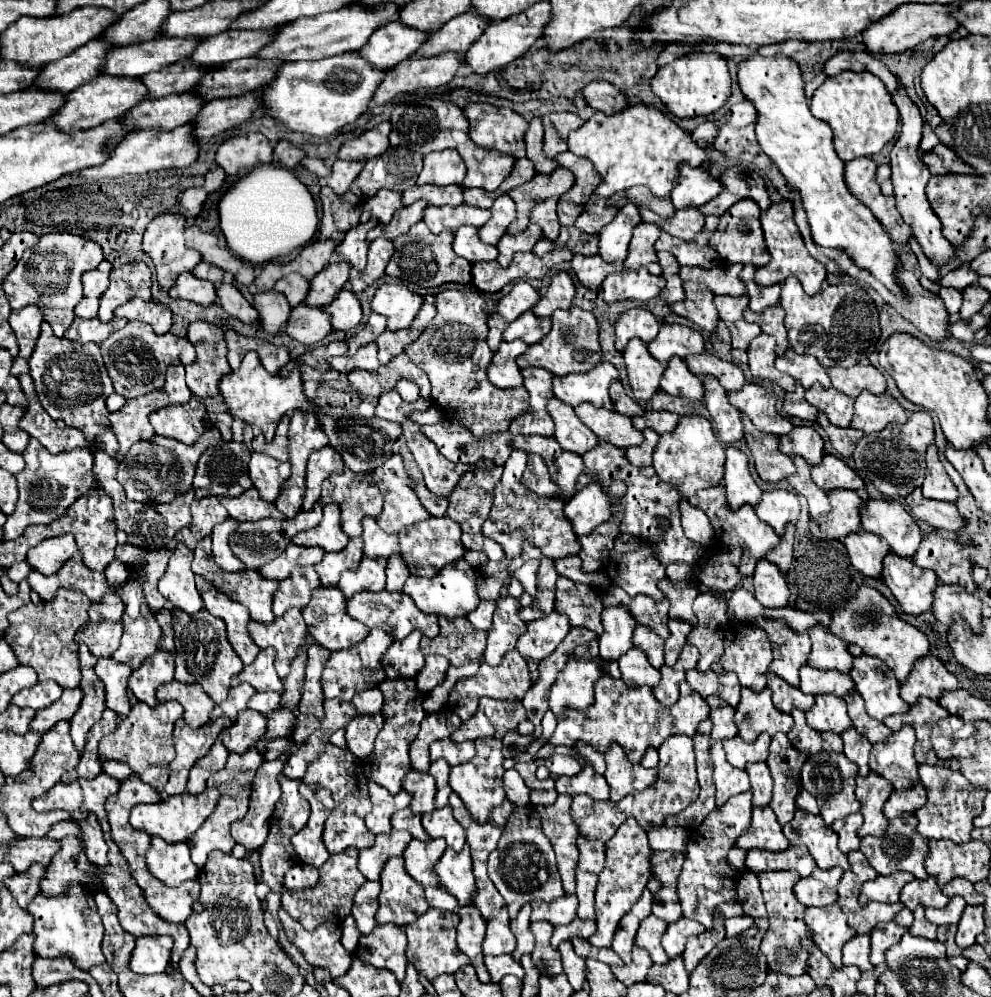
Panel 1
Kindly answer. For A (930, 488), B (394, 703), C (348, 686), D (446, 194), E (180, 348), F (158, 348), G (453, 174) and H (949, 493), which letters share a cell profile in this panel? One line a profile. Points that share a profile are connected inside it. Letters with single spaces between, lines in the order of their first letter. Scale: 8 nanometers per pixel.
A H
B
C
D
E F
G

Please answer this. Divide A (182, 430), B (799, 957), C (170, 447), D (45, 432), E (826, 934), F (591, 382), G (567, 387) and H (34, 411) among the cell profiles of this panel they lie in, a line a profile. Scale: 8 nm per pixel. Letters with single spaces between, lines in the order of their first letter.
A
B
C
D H
E
F G

